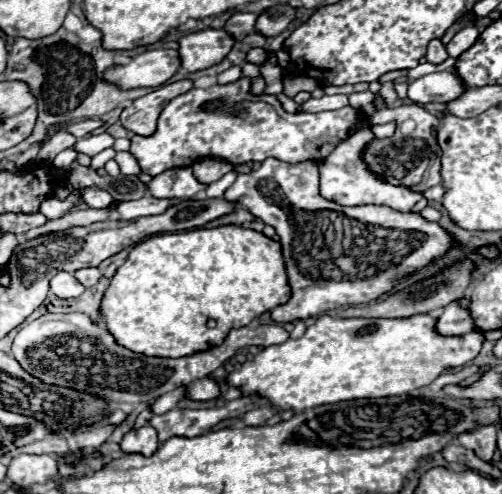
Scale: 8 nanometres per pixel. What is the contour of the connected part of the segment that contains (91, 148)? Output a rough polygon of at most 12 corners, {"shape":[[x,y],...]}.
{"shape":[[108,133],[80,139],[74,149],[96,155],[114,147],[114,137]]}

